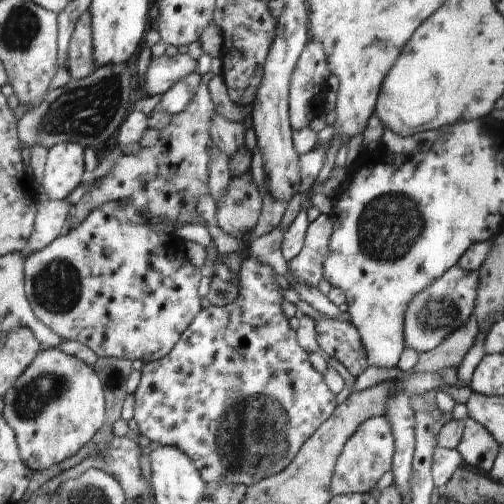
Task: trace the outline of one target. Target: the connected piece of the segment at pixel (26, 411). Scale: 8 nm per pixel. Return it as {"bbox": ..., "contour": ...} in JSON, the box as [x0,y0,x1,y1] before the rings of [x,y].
{"bbox":[3,348,107,472],"contour":[[[60,348],[41,351],[4,398],[3,415],[17,431],[21,453],[36,472],[75,457],[104,426],[107,394],[101,374]]]}

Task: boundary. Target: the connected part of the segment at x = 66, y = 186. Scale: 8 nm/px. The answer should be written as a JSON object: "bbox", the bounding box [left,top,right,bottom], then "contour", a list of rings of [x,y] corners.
{"bbox":[41,143,89,201],"contour":[[[60,143],[49,150],[41,186],[53,201],[65,201],[89,177],[86,148],[80,143]]]}

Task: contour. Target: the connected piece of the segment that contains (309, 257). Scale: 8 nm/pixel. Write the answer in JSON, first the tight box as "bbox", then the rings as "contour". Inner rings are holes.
{"bbox":[289,213,334,286],"contour":[[[320,213],[307,228],[302,250],[289,260],[289,273],[301,283],[318,286],[323,278],[323,262],[329,252],[334,214]]]}

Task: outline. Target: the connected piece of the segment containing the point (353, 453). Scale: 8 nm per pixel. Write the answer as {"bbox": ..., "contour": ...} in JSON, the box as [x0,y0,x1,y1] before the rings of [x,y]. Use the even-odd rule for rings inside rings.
{"bbox":[334,416,394,496],"contour":[[[385,416],[372,417],[364,422],[356,433],[350,437],[350,446],[346,446],[346,454],[338,458],[338,474],[334,475],[334,496],[360,493],[372,490],[380,476],[392,469],[394,449],[394,435],[390,423]]]}

